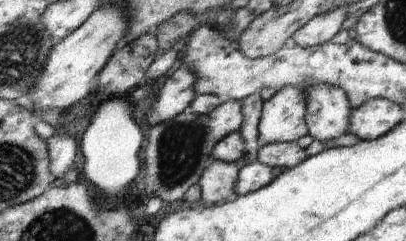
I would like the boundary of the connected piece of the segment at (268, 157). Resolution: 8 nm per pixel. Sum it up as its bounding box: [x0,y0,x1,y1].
[259,143,305,172]

